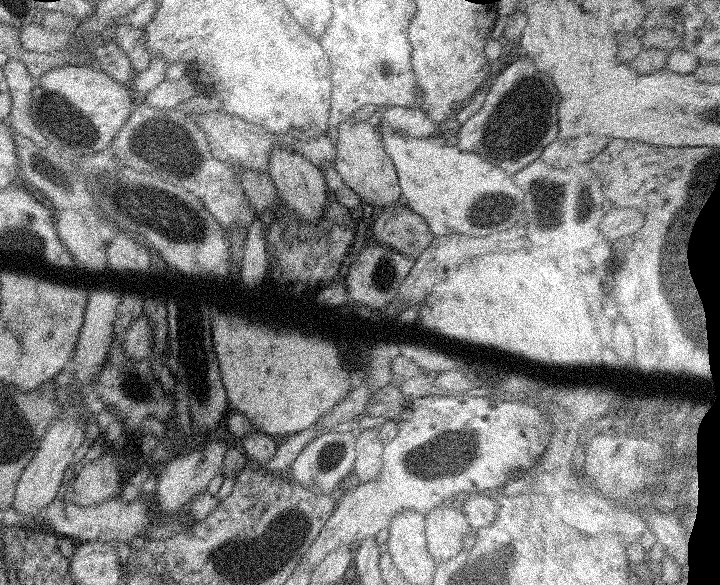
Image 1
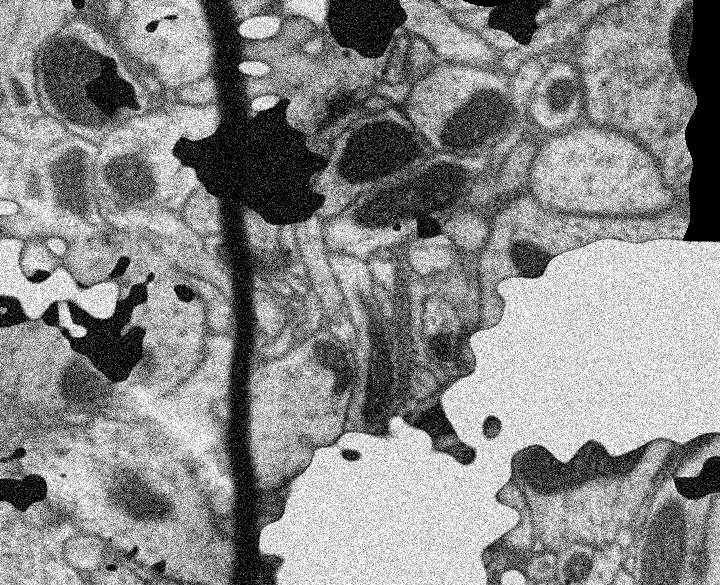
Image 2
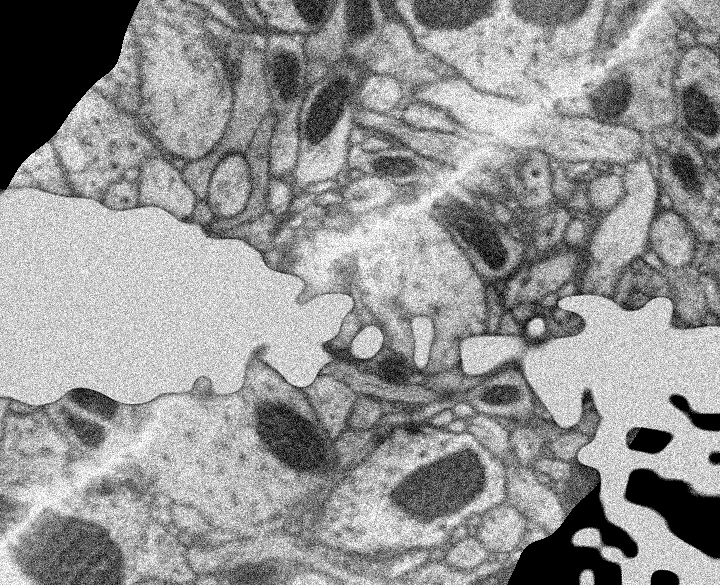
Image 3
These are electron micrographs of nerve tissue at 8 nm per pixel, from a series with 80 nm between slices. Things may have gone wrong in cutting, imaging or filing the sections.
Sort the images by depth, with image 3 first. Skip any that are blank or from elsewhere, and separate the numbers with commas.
3, 1, 2

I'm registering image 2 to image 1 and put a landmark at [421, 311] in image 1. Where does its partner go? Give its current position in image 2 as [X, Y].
[198, 281]

